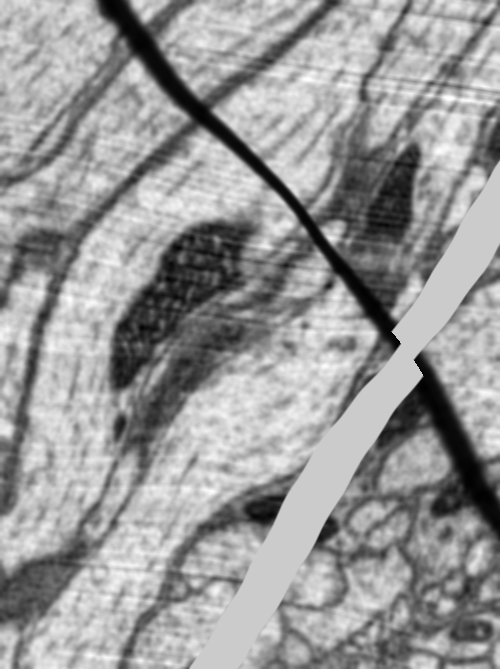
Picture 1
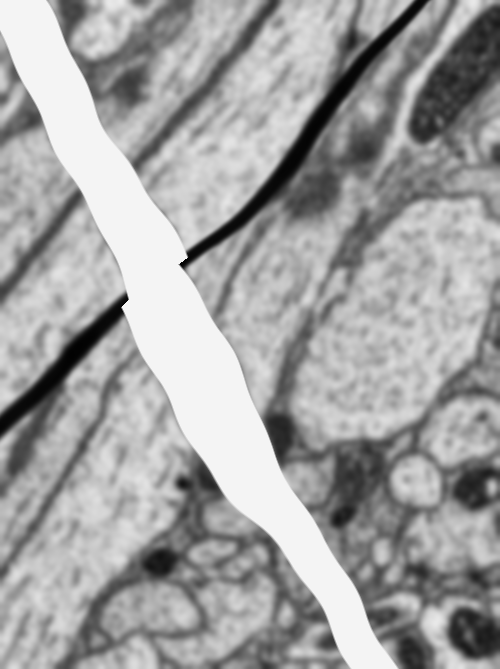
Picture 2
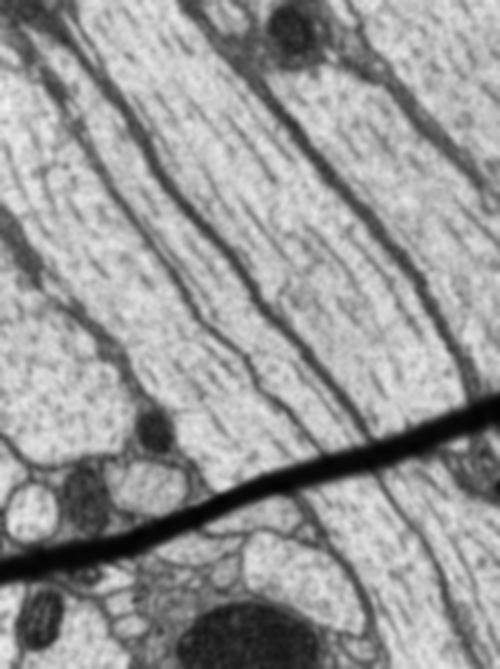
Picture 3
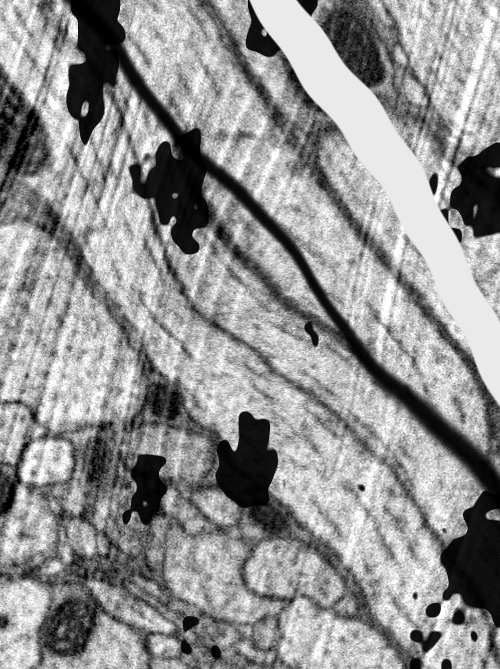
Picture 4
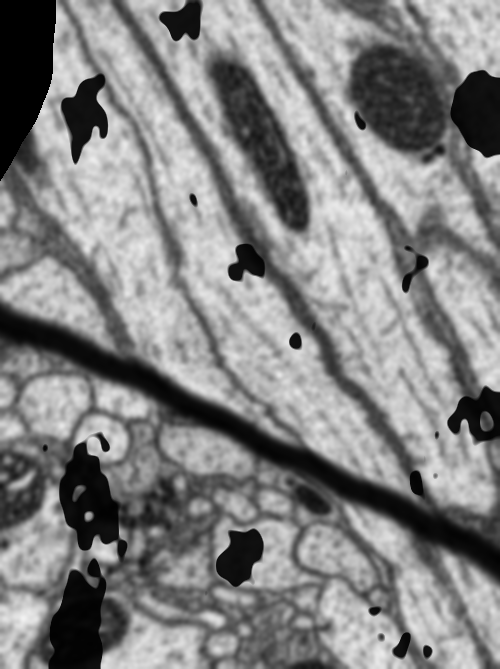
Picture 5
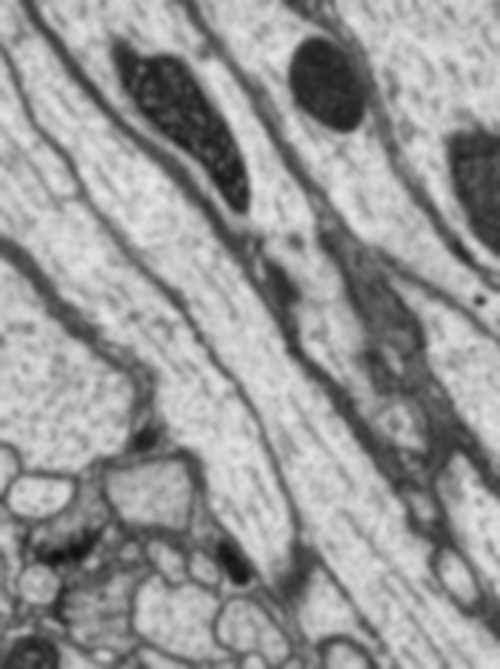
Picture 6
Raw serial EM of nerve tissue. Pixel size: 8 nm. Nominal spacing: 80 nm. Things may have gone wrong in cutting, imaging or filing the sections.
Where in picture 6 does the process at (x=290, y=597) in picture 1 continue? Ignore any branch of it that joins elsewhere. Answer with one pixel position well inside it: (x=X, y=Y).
(x=242, y=626)

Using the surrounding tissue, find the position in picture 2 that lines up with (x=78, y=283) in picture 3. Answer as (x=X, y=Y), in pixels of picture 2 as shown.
(x=308, y=288)

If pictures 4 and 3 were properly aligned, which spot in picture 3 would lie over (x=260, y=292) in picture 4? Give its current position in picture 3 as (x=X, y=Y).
(x=249, y=297)

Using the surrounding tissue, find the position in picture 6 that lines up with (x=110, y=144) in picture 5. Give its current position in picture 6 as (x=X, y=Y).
(x=34, y=151)

